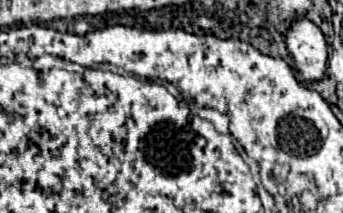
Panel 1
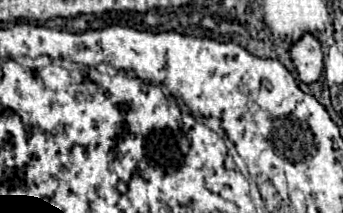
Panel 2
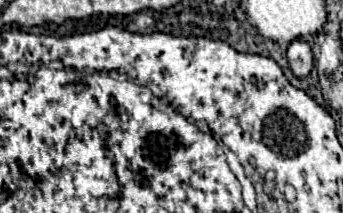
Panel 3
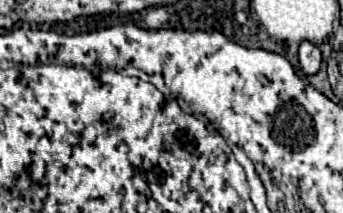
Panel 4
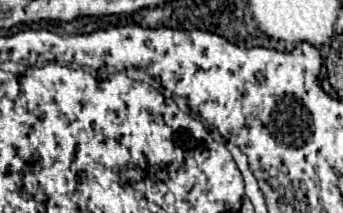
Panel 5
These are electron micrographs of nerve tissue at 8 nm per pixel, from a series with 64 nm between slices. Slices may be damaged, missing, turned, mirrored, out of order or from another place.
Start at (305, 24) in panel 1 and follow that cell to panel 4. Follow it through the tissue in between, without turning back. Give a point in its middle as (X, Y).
(310, 58)

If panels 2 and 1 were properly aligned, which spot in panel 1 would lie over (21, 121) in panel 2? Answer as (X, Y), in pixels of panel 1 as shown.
(25, 123)

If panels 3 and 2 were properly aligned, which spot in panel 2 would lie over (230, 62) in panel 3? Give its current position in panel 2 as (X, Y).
(238, 63)

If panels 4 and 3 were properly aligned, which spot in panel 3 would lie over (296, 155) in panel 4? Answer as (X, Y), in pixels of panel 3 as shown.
(286, 158)

